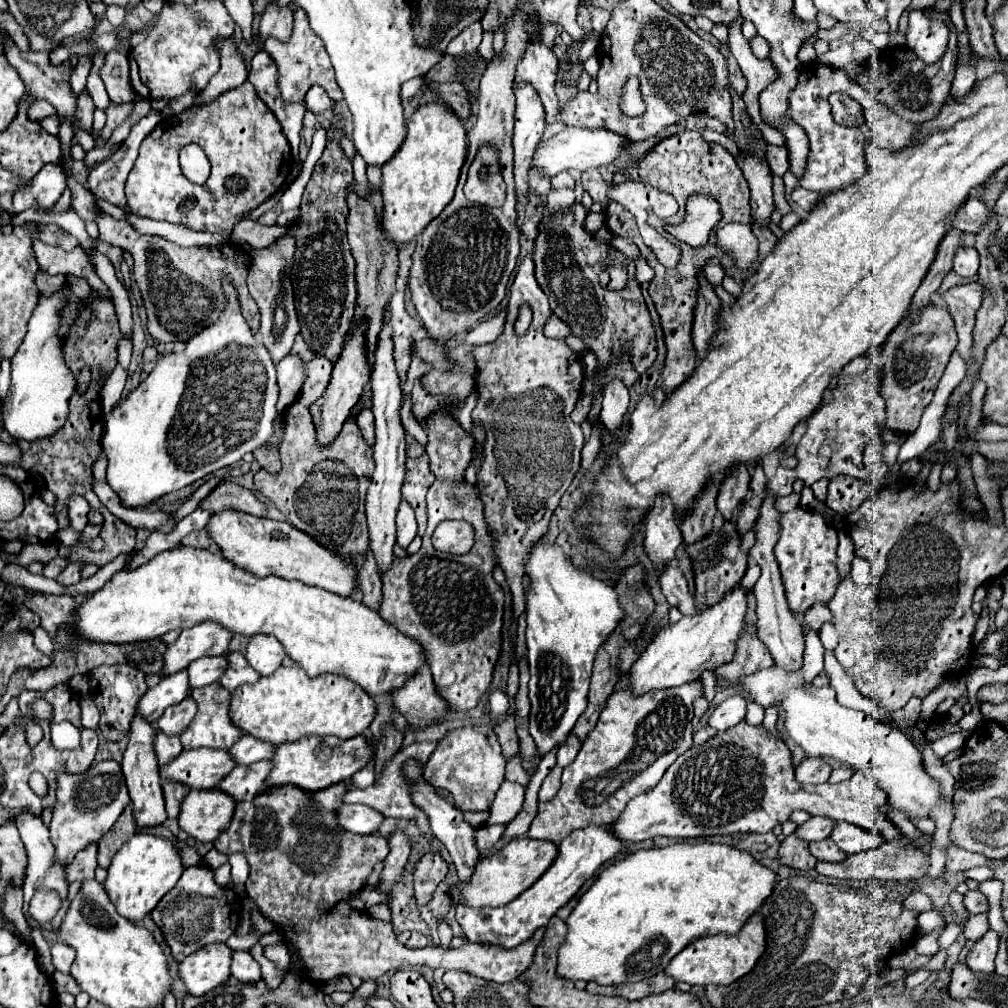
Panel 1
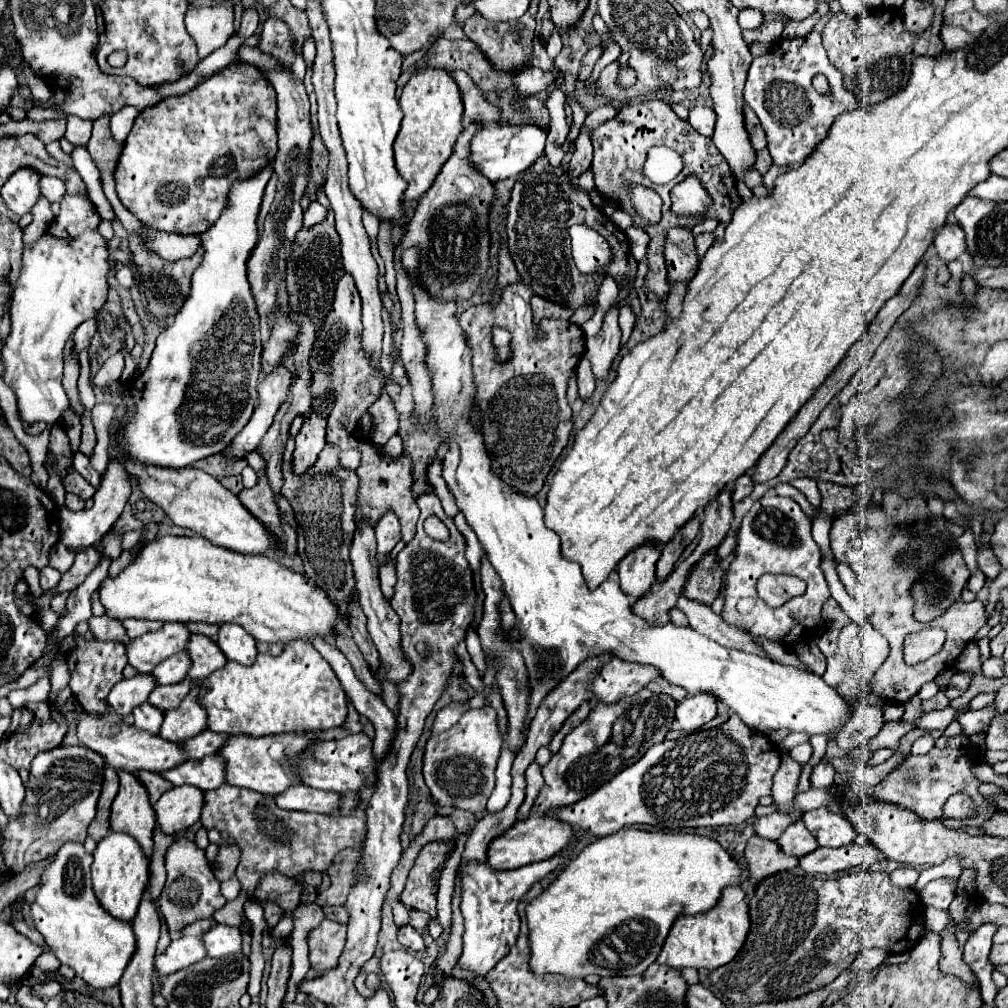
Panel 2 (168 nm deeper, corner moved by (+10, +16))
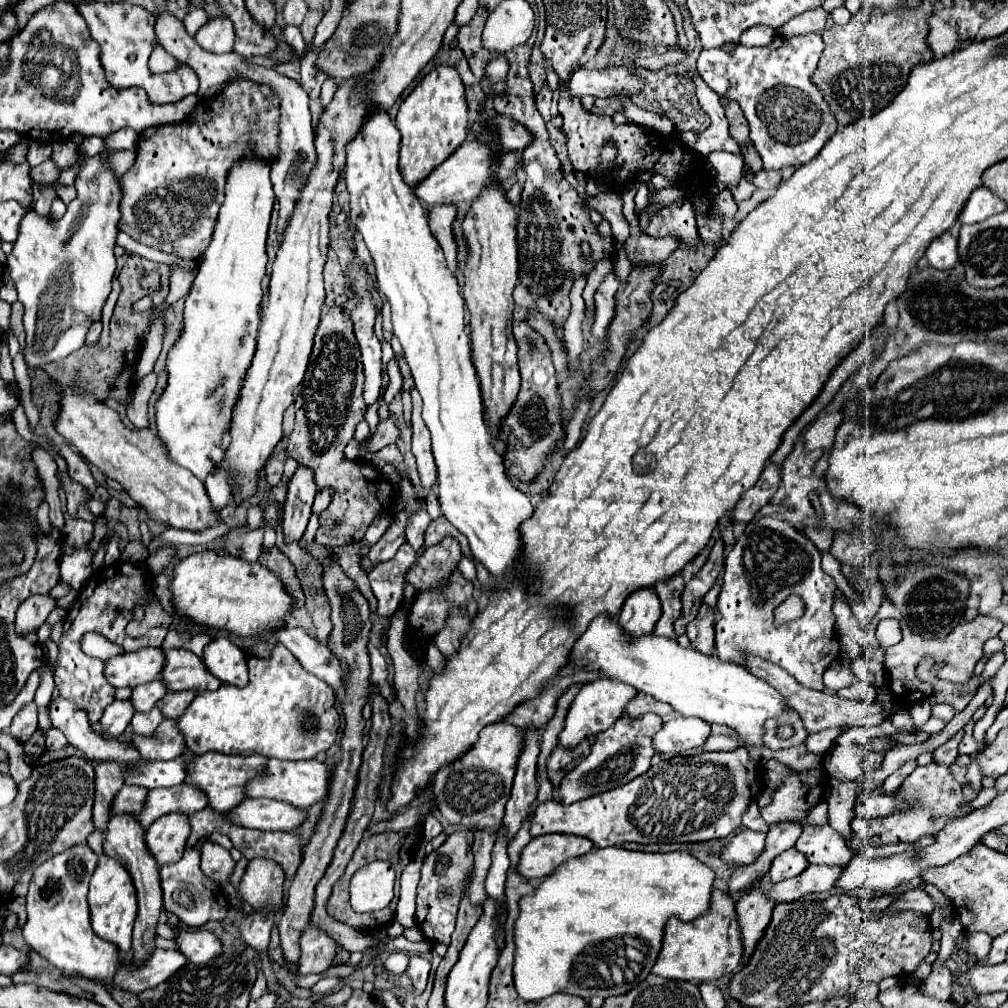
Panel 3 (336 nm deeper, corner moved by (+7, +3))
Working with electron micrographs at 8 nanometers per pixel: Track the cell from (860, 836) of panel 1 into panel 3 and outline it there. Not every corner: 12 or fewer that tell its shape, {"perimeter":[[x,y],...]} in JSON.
{"perimeter":[[804,825],[798,851],[810,863],[848,865],[846,839],[830,825]]}

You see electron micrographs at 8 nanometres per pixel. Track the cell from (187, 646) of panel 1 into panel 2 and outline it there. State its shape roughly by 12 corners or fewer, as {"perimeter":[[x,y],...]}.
{"perimeter":[[163,624],[127,646],[127,664],[149,674],[181,652],[185,624]]}

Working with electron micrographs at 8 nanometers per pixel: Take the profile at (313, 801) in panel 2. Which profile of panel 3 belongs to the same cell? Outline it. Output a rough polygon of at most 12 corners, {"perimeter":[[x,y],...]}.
{"perimeter":[[262,797],[228,813],[236,825],[262,831],[296,831],[302,809]]}

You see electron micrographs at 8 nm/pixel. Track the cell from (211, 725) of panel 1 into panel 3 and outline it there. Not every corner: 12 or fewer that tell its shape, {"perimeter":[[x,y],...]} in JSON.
{"perimeter":[[164,719],[152,737],[132,743],[148,761],[168,761],[186,751],[176,719]]}

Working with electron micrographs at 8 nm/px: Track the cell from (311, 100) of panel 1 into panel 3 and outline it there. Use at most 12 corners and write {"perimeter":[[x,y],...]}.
{"perimeter":[[308,11],[300,25],[304,43],[310,53],[316,25],[322,19],[320,13]]}

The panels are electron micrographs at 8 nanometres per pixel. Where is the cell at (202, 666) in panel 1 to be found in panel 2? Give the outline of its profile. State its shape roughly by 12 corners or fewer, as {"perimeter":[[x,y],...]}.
{"perimeter":[[185,652],[157,664],[157,686],[181,682],[189,670]]}

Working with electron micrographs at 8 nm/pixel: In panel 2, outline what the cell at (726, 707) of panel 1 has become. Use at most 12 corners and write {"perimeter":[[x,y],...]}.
{"perimeter":[[695,694],[675,708],[681,730],[693,732],[717,716],[713,696]]}

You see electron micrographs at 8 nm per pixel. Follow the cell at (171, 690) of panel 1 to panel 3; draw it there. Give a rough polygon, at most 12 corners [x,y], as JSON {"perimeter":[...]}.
{"perimeter":[[114,701],[100,719],[104,735],[118,737],[128,727],[132,701]]}

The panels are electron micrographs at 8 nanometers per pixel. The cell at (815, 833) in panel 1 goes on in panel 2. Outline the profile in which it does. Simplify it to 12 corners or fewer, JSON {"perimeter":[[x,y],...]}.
{"perimeter":[[773,812],[755,818],[753,830],[759,838],[777,840],[793,820]]}

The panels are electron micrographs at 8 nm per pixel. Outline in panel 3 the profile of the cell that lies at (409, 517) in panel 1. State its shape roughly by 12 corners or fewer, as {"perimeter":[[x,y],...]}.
{"perimeter":[[404,543],[392,561],[368,573],[378,615],[402,605],[404,573],[416,551]]}

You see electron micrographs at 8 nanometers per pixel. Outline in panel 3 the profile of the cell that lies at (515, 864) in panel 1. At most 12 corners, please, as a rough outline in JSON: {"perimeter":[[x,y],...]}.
{"perimeter":[[576,835],[534,837],[516,871],[544,879],[582,857],[592,841]]}

